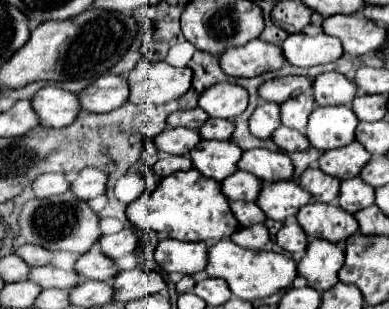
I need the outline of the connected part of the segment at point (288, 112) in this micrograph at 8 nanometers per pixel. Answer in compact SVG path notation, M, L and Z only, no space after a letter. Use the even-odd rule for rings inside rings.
M305 92L305 94L301 94L301 96L293 98L293 100L287 100L287 102L279 104L281 124L303 132L313 108L315 108L315 100L313 100L313 96L309 92Z

